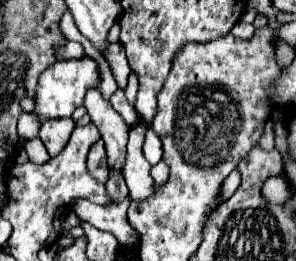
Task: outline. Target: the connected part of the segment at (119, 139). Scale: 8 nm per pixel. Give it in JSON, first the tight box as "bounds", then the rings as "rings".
{"bounds":[84,89,130,169],"rings":[[[88,89],[84,107],[106,143],[108,165],[114,169],[122,169],[126,161],[126,141],[130,131],[128,125],[124,125],[124,119],[112,109],[110,101],[106,101],[98,89]]]}

